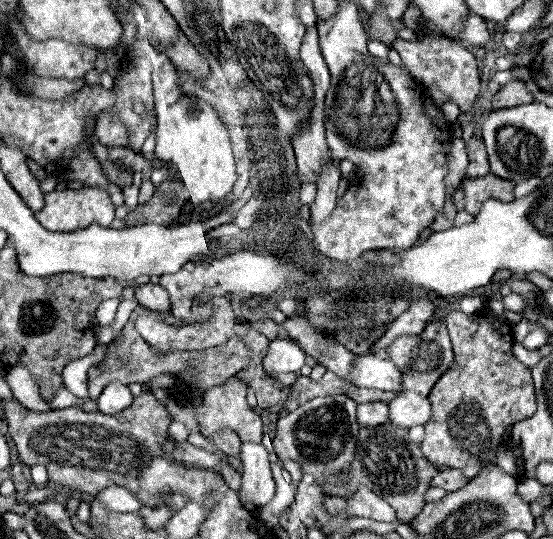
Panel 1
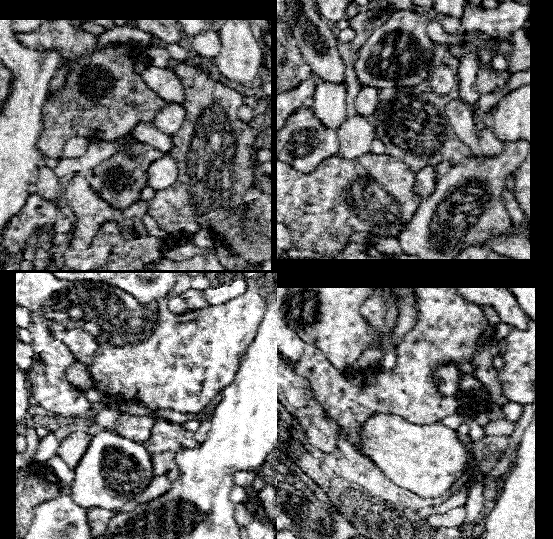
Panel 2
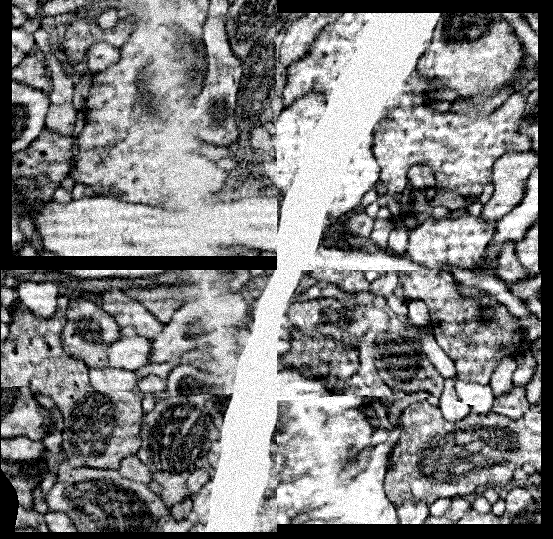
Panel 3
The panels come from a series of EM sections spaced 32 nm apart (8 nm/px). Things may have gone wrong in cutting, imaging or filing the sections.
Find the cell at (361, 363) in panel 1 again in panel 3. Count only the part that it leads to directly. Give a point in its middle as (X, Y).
(131, 352)

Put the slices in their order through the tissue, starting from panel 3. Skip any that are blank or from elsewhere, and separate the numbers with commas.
3, 2, 1

